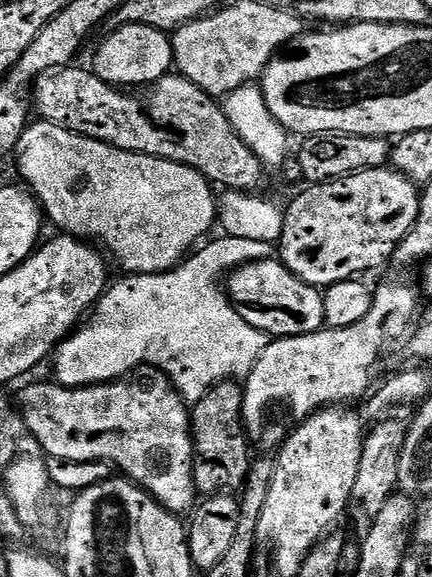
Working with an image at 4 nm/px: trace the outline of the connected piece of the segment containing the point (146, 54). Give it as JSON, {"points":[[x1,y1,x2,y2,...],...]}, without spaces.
{"points":[[150,25,116,27,93,57,92,72,108,85,118,87,148,87,166,76,175,65,175,45,162,30]]}

